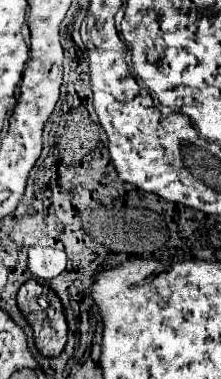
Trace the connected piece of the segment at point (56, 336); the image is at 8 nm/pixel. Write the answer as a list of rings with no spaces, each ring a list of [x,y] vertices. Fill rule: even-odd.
[[[36,278],[32,282],[36,282],[38,288],[34,288],[34,290],[20,288],[18,290],[18,296],[16,296],[18,308],[22,310],[22,314],[26,316],[28,324],[34,330],[34,340],[36,340],[36,348],[40,350],[40,354],[46,358],[52,358],[64,350],[66,336],[68,336],[64,306],[50,288],[42,286]],[[40,294],[46,294],[46,298],[50,302],[48,308],[42,308],[38,304]]]

